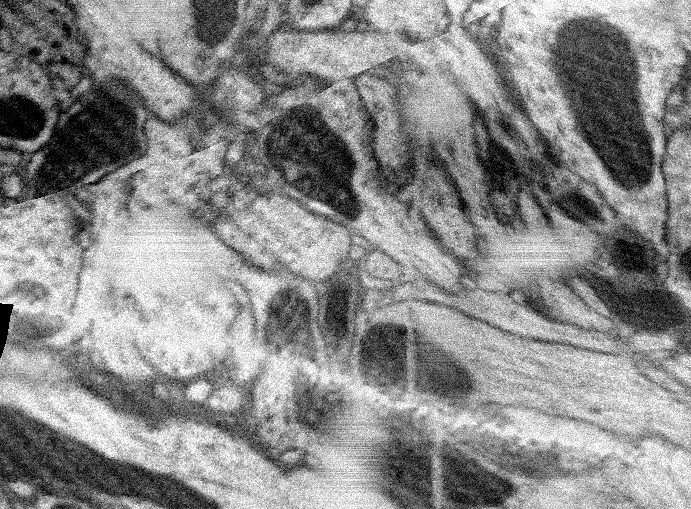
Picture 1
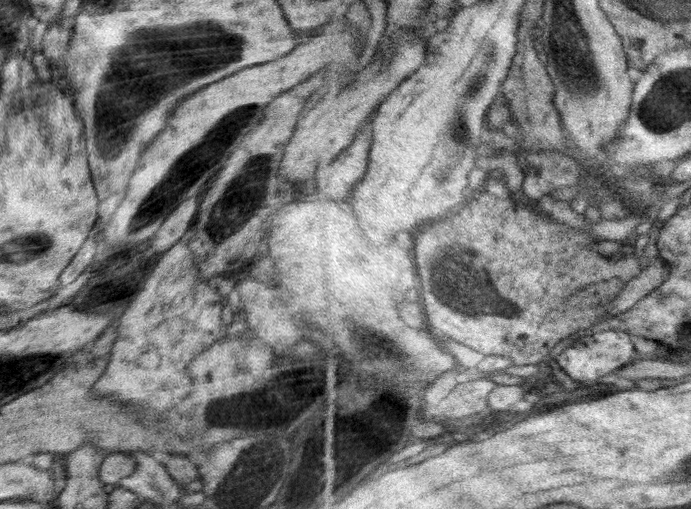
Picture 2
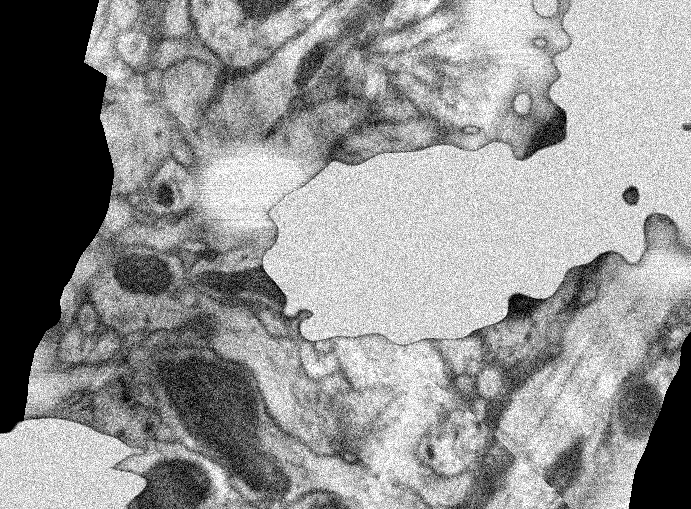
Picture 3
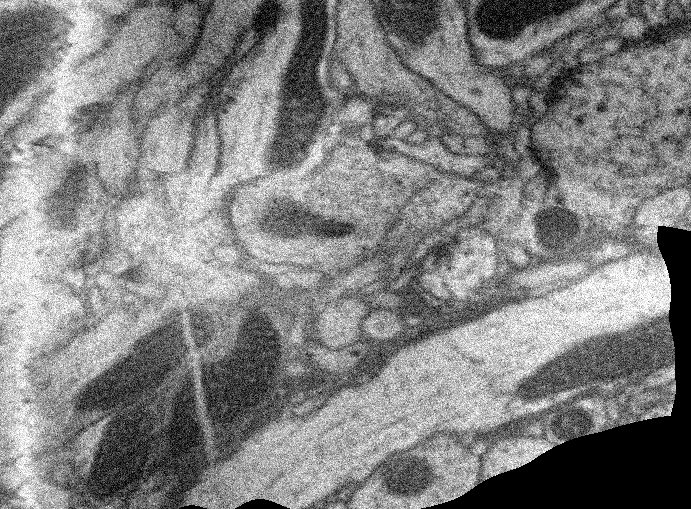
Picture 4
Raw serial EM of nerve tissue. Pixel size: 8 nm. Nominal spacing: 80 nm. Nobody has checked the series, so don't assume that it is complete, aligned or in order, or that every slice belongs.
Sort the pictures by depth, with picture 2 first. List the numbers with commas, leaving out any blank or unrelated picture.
2, 4, 3, 1

